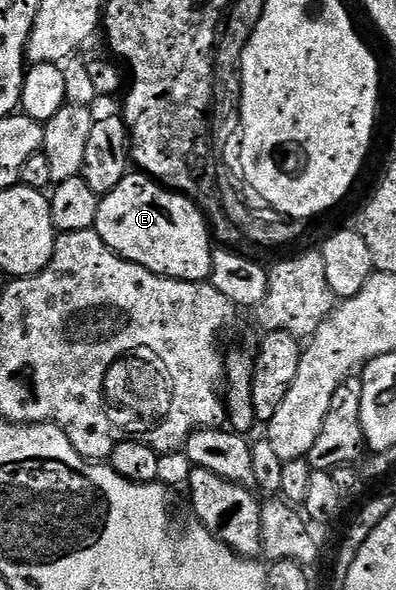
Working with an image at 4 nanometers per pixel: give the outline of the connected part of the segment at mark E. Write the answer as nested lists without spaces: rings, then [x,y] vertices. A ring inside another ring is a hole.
[[[127,173],[123,182],[112,188],[112,192],[101,195],[94,221],[94,230],[100,240],[104,240],[104,244],[108,244],[108,248],[124,260],[140,264],[153,274],[175,278],[181,282],[207,281],[212,272],[215,247],[210,246],[210,230],[206,227],[205,216],[193,206],[195,203],[185,194],[159,184],[154,178],[152,180],[134,173]]]

